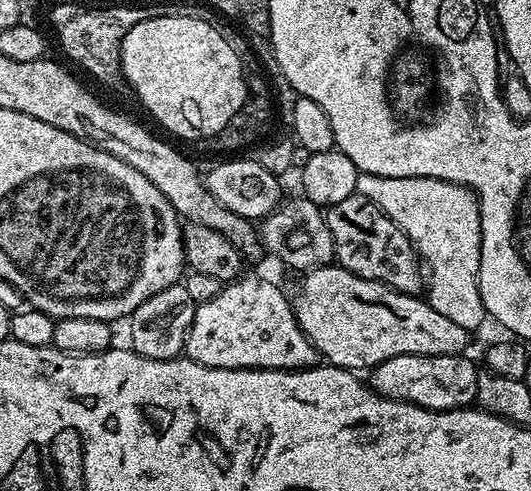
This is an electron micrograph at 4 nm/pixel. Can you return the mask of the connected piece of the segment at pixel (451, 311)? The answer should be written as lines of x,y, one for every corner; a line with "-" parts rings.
366,171
360,172
357,176
356,194
367,197
381,210
391,221
395,221
395,225
399,225
399,229
403,229
403,233
413,242
418,256
423,260
424,266
427,268
427,302
435,309
435,313
443,313
443,317
455,321
455,325
463,325
463,329
467,329
470,333
476,332
476,327
481,322
486,322
487,316
485,306
483,305
483,297
479,293
479,261
481,260
481,205
477,202
476,195
465,186
464,183
452,183
451,181
443,181
435,177
379,177
372,175

